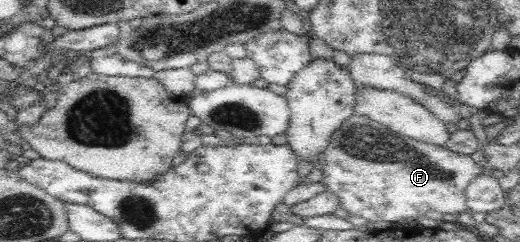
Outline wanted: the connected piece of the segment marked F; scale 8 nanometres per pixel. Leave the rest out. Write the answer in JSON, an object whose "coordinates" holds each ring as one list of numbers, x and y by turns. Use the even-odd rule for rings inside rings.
{"coordinates":[[354,113,340,130,332,134,327,152,316,166,324,169,325,175,320,181,329,186,329,191,339,198,339,207,349,215,358,215,366,220,385,220,395,223,405,219,417,219,434,210,440,214,455,214,468,210,466,188,468,184,487,174,491,176,493,169,482,166,470,155,460,155,434,144,398,134,384,124,380,124,366,116]]}

